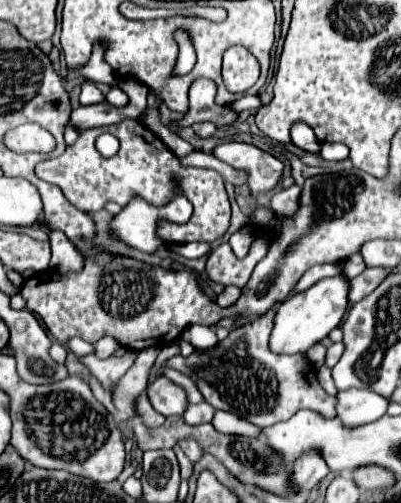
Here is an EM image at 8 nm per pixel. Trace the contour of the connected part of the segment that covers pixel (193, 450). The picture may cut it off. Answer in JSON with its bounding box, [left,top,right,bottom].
[174,439,201,463]

